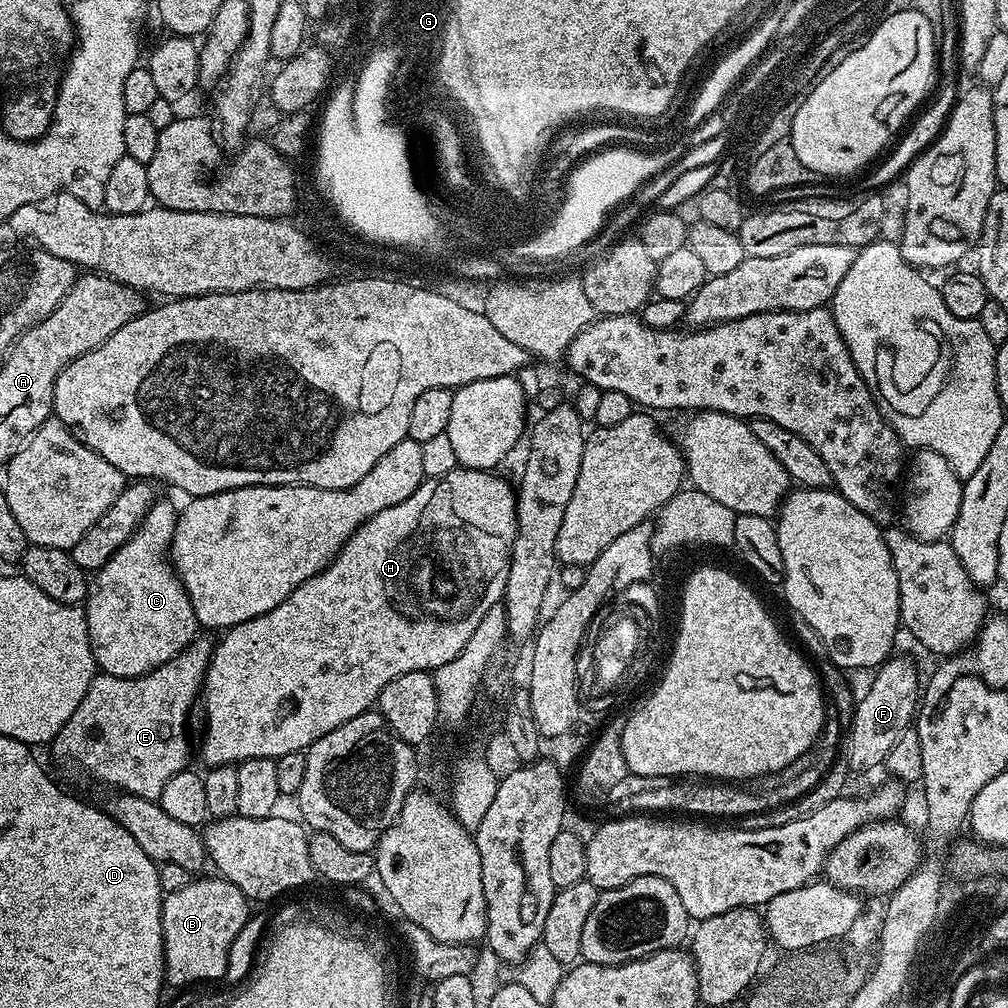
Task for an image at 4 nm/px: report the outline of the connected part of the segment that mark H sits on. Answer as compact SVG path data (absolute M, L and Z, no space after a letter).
M457 466L441 476L425 479L424 483L418 486L418 490L414 490L414 494L410 494L410 498L406 498L406 502L398 502L398 506L390 506L386 510L379 512L378 515L371 516L365 524L360 524L356 533L340 548L340 552L333 558L332 563L321 570L314 578L302 582L302 586L298 586L298 590L291 592L281 604L274 606L274 610L270 610L266 614L262 614L250 622L242 622L238 626L227 629L227 631L221 635L224 637L222 637L220 641L218 639L215 641L212 650L212 660L208 664L208 672L204 675L204 687L202 689L202 708L204 704L204 741L201 742L200 748L198 744L198 756L200 752L201 758L206 762L205 765L214 768L222 766L223 764L236 766L239 765L241 760L249 760L250 758L270 758L271 760L275 760L276 757L282 754L304 752L314 742L318 742L318 738L330 734L330 730L338 730L338 726L342 726L342 722L350 722L350 718L358 718L358 714L369 711L369 709L379 701L385 686L394 678L398 678L402 674L410 674L411 672L435 673L436 669L446 666L446 662L458 658L462 646L466 646L466 642L470 640L470 634L474 634L474 630L478 630L478 622L482 622L486 618L488 611L497 607L497 605L503 601L504 591L506 590L510 554L512 553L512 543L514 542L514 534L516 533L516 492L514 491L513 485L511 488L502 477L495 476L496 474L497 473L492 470L461 468Z

